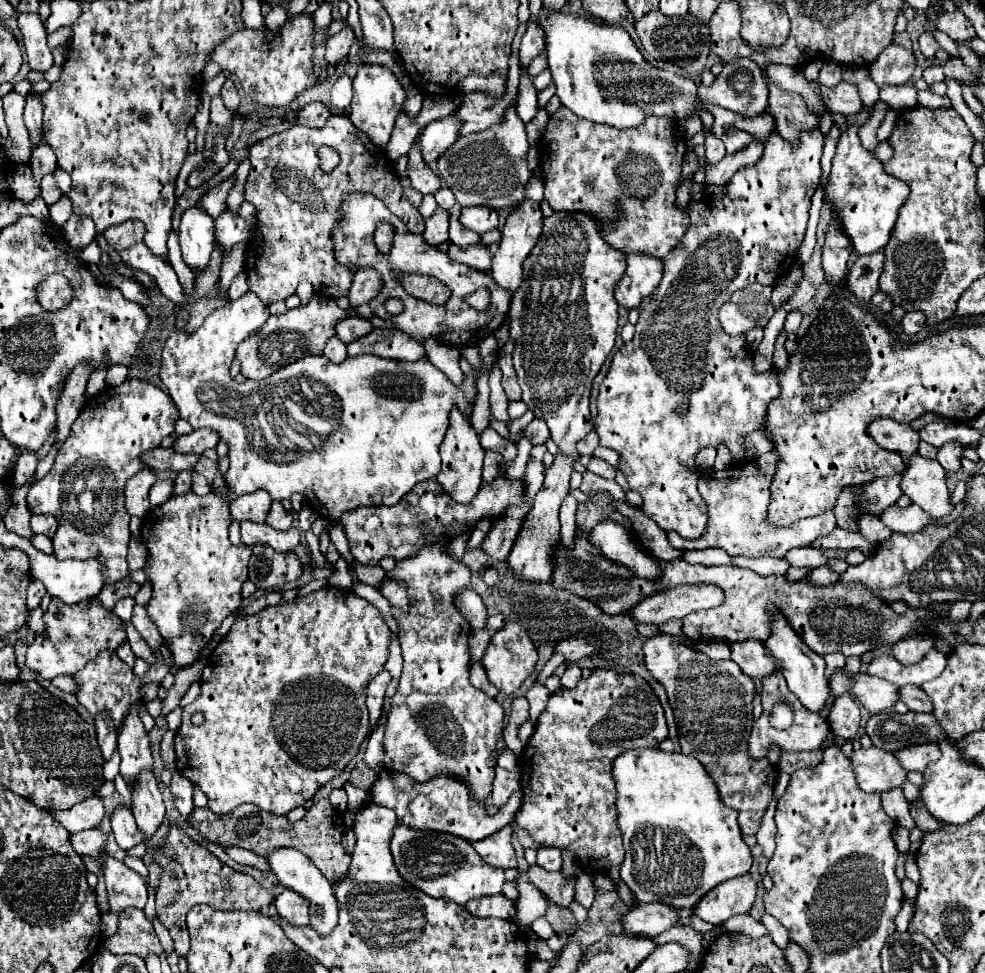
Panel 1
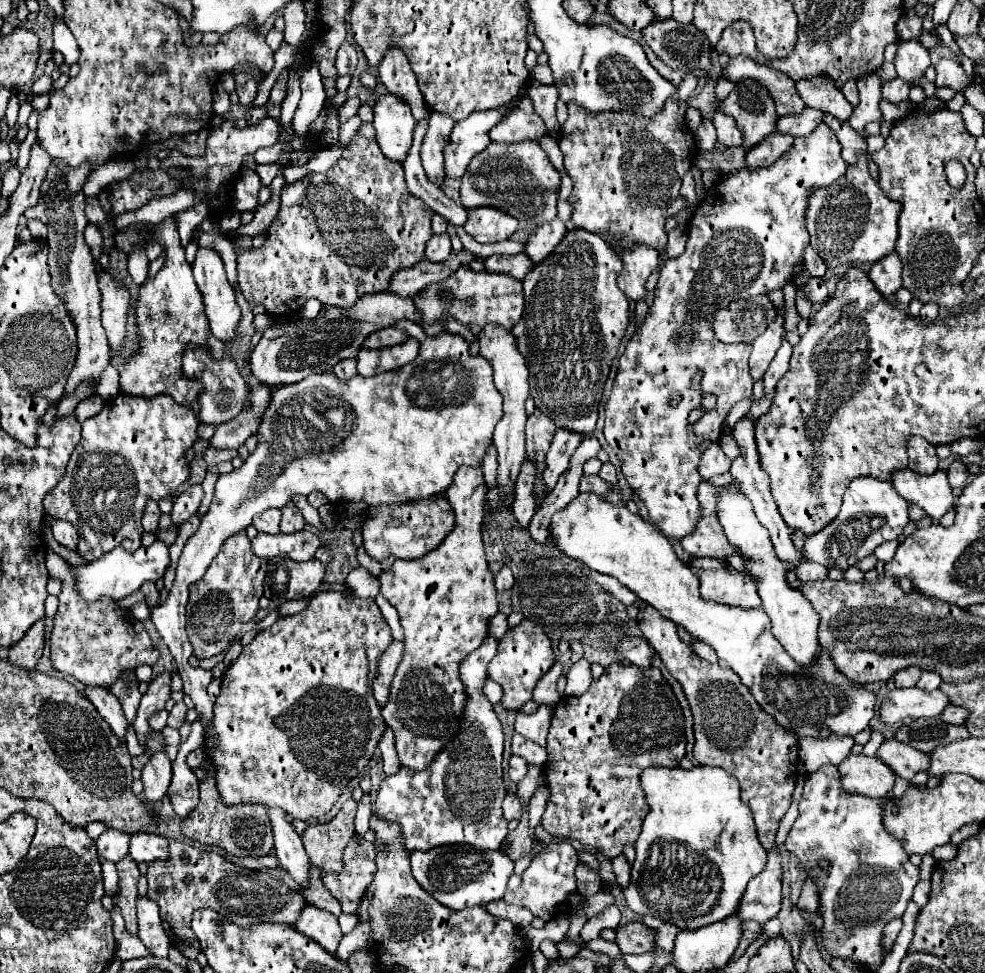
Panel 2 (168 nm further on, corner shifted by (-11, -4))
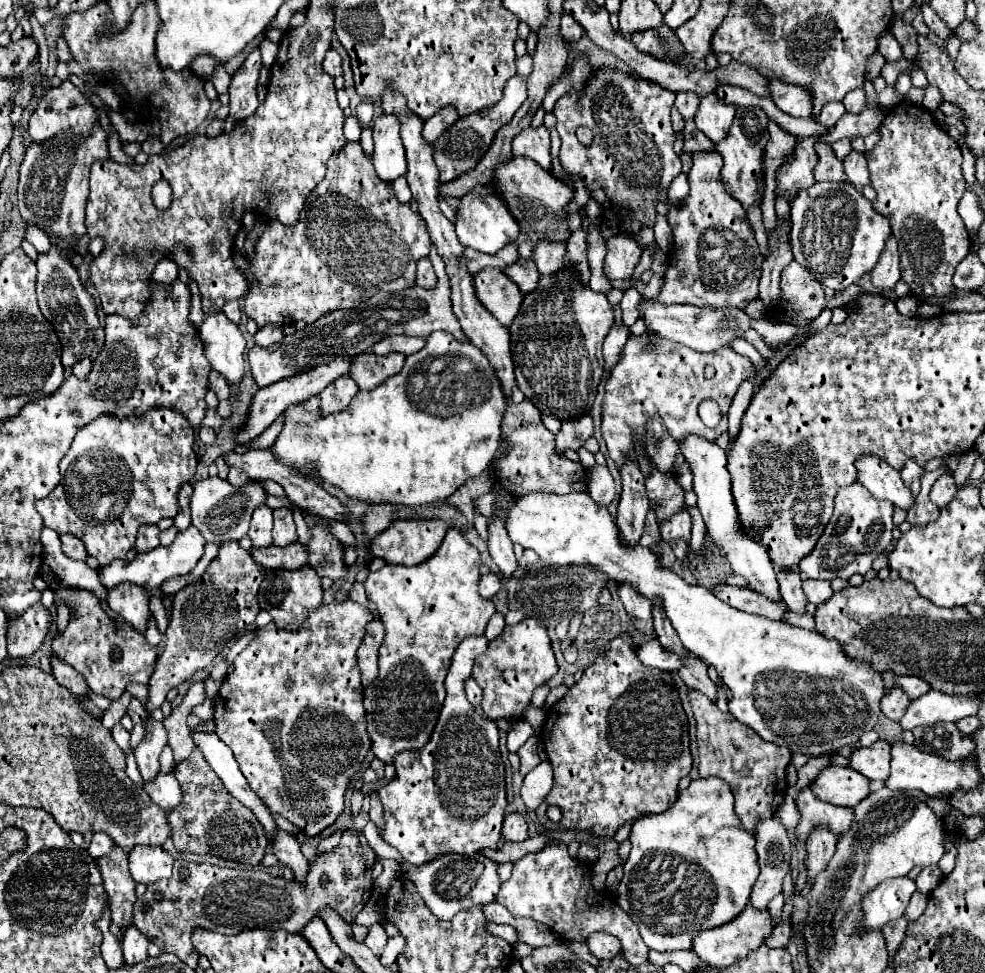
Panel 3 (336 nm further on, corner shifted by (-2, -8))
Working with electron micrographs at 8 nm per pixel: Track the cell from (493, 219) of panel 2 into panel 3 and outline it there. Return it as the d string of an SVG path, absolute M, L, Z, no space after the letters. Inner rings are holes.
M486 183L486 185L474 187L472 191L468 191L468 195L460 199L456 235L464 247L472 247L480 253L494 255L504 245L514 243L518 239L520 227L518 227L518 221L512 217L512 213L508 211L508 205L496 193L496 187L492 183Z

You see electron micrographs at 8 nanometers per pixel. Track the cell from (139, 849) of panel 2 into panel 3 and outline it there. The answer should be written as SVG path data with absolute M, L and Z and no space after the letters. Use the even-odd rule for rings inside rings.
M134 847L130 851L130 873L136 883L150 885L172 875L172 855L162 847Z

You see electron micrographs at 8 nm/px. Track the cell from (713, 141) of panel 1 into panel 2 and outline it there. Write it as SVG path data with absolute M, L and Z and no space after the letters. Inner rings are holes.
M703 119L697 133L695 133L695 139L697 139L697 147L701 151L709 151L709 149L715 149L717 145L717 133L715 133L715 127L711 123L711 119Z

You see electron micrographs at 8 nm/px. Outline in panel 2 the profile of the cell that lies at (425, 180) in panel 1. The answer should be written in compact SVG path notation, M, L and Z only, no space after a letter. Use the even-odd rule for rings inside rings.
M431 113L429 117L429 131L423 139L423 147L421 147L421 161L423 161L423 169L427 179L441 187L445 173L443 173L443 147L449 141L449 131L453 129L453 119L449 119L449 115L441 115L441 113Z

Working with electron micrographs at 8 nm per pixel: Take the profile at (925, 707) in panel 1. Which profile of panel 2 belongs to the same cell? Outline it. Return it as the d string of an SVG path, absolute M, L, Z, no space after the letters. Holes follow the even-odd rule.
M949 705L949 707L945 707L943 713L941 713L941 721L945 721L945 723L955 723L955 725L963 725L965 719L967 719L967 715L969 715L969 713L967 713L963 707Z

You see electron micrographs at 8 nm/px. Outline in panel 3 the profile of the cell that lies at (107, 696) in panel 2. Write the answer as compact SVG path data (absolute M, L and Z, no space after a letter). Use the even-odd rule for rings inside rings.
M56 655L50 657L50 665L52 665L52 675L56 677L56 681L64 687L68 687L72 691L72 695L76 695L80 699L80 695L86 695L86 681L80 677L80 673L76 669L72 669L68 663L60 661Z

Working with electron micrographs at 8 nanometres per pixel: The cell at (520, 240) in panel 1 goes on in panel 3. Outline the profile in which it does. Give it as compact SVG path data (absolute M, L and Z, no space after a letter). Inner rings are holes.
M538 243L534 251L534 263L542 275L554 275L564 267L564 255L564 243Z

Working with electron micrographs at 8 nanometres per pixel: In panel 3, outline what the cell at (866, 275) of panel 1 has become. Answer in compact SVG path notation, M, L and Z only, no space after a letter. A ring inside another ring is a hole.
M890 235L886 241L886 247L872 269L872 283L882 289L894 289L894 285L900 281L900 255L898 255L898 243Z

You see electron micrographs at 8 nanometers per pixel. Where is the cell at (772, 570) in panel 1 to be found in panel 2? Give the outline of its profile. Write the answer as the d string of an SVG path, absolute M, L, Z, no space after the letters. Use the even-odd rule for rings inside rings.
M805 561L795 569L795 575L801 581L821 581L821 579L827 579L827 567L813 561Z

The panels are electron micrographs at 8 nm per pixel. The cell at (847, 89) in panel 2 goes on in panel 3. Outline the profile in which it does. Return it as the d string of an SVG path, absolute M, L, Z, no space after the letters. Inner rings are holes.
M854 89L854 91L850 91L850 93L844 97L842 103L844 103L844 107L846 107L848 113L858 115L858 113L864 111L864 107L866 107L866 93L864 93L864 89Z

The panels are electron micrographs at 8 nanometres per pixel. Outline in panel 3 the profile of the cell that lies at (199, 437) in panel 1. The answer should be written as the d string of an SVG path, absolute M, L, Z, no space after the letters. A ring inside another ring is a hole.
M338 355L338 357L330 357L330 363L326 365L318 365L310 371L304 371L300 375L294 375L292 379L282 379L280 383L274 383L272 387L262 387L258 389L258 393L252 397L252 405L250 405L250 415L248 415L248 423L244 425L244 429L240 429L238 437L242 441L248 441L248 439L254 439L258 437L264 429L268 429L272 425L272 421L282 415L282 411L286 411L290 405L294 403L302 403L306 399L310 399L312 395L318 395L322 393L330 383L334 383L338 377L344 377L350 373L350 365L352 365L352 357L344 357L344 355Z

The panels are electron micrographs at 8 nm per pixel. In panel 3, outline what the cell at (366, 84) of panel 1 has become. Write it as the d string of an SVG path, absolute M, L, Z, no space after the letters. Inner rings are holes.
M380 115L374 121L374 155L372 163L382 181L392 183L406 175L406 155L400 139L400 121L392 115Z

